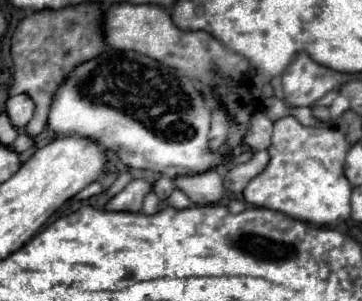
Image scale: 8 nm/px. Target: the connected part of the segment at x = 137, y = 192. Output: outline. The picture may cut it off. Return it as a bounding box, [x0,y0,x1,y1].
[105,179,151,213]

